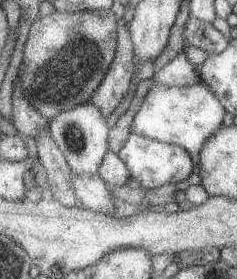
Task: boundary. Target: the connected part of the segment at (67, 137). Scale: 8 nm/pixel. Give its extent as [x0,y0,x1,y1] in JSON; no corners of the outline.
[49,100,109,174]

